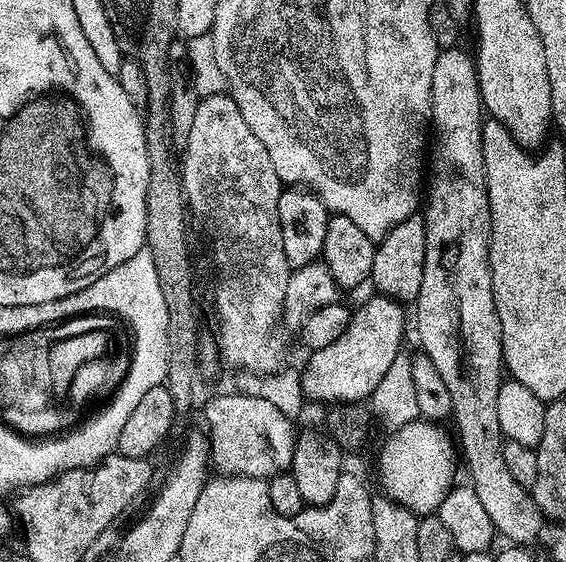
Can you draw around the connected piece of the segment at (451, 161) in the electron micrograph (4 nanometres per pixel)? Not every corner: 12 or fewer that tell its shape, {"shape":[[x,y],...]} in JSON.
{"shape":[[474,56],[432,69],[421,350],[488,521],[534,539],[504,462],[502,330]]}

